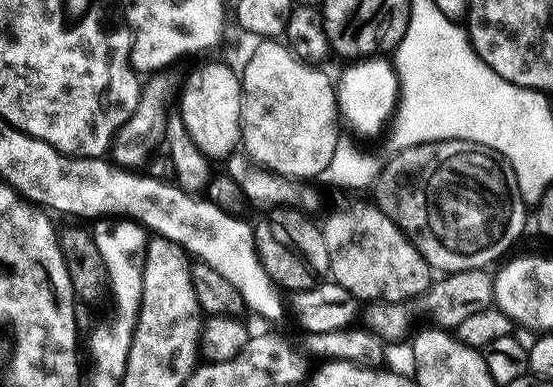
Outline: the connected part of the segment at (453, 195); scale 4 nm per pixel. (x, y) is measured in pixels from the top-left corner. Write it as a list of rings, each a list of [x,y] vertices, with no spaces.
[[[439,139],[433,143],[412,143],[407,146],[402,148],[381,171],[379,168],[378,174],[374,179],[374,192],[376,191],[374,202],[376,206],[379,207],[382,213],[386,213],[386,217],[390,217],[390,221],[394,221],[394,225],[398,225],[398,229],[402,229],[402,233],[416,246],[418,253],[422,253],[425,261],[432,266],[433,272],[447,273],[450,271],[478,269],[479,267],[488,269],[493,266],[491,263],[497,262],[496,264],[499,264],[509,254],[507,251],[519,241],[520,234],[524,231],[524,226],[527,223],[529,226],[530,223],[529,212],[528,215],[524,212],[526,204],[524,198],[520,195],[518,181],[514,177],[514,169],[501,155],[491,151],[489,147],[483,147],[465,139]]]

